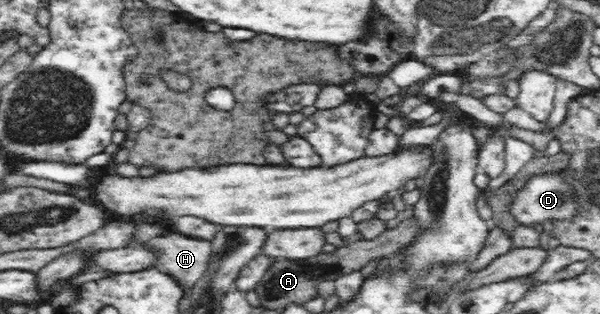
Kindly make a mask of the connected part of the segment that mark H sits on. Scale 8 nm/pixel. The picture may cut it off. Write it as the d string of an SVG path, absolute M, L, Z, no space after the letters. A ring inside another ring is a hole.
M170 233L152 239L152 248L159 255L155 267L171 276L178 286L193 289L204 275L208 257L212 253L211 241Z

